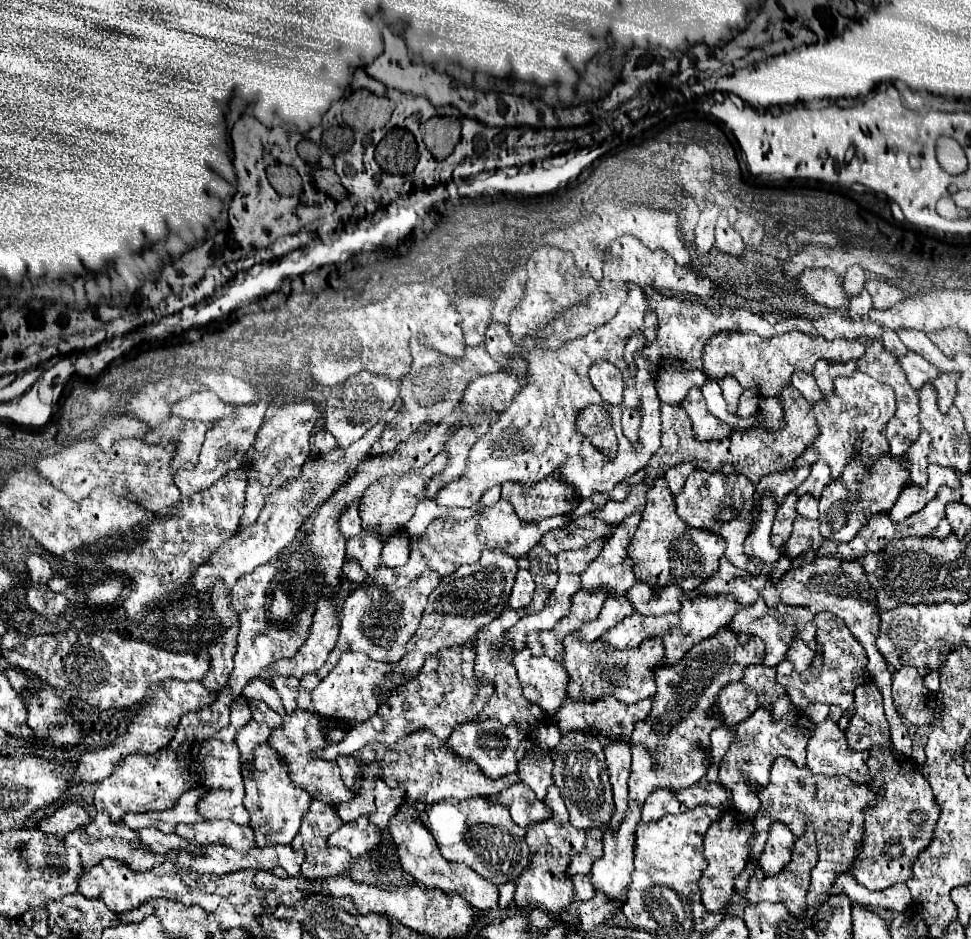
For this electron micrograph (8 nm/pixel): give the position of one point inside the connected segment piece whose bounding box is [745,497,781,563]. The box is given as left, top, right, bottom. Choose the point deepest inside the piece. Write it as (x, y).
(757, 545)

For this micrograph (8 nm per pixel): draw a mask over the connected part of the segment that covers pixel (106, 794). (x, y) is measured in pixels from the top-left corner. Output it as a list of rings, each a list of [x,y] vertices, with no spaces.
[[[161,749],[155,755],[125,757],[125,761],[121,765],[117,765],[117,769],[111,773],[111,777],[99,783],[93,805],[97,811],[107,811],[111,815],[111,821],[119,823],[121,817],[125,813],[129,813],[131,807],[133,809],[141,807],[143,811],[171,809],[183,791],[193,789],[197,785],[199,785],[199,777],[197,777],[197,771],[191,767],[191,761],[181,759],[173,753],[165,753],[165,749]]]

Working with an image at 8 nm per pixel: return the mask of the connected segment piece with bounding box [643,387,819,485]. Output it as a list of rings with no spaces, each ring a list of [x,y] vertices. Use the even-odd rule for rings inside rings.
[[[785,387],[783,393],[779,395],[779,399],[783,403],[785,419],[787,419],[787,427],[783,431],[777,431],[777,433],[765,433],[761,429],[737,431],[731,435],[731,439],[709,441],[709,443],[697,441],[693,437],[693,429],[689,425],[689,417],[683,411],[683,407],[663,405],[661,407],[661,449],[643,467],[645,483],[649,485],[649,481],[653,481],[653,477],[663,477],[667,473],[667,469],[671,469],[673,465],[677,465],[681,461],[693,461],[693,463],[697,463],[697,467],[711,471],[711,473],[737,473],[737,471],[747,473],[751,467],[751,471],[747,473],[749,477],[753,477],[751,483],[757,483],[763,475],[769,475],[773,471],[789,469],[793,465],[793,461],[803,453],[803,449],[817,437],[819,429],[817,429],[815,413],[813,413],[809,401],[805,401],[797,393],[797,389]]]

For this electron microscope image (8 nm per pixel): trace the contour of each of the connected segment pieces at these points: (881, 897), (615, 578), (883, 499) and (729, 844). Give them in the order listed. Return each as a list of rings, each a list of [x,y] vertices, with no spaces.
[[[839,873],[835,877],[835,883],[831,885],[829,895],[845,893],[853,903],[859,903],[863,907],[881,907],[881,909],[897,910],[904,912],[912,903],[911,893],[905,883],[897,883],[883,891],[869,891],[853,881],[849,873]]]
[[[639,513],[623,519],[617,525],[617,533],[605,541],[601,553],[581,573],[581,587],[585,591],[593,593],[595,589],[605,589],[609,597],[621,597],[625,595],[625,589],[637,581],[631,561],[625,553],[625,545],[629,545],[633,533],[637,531],[637,521]]]
[[[855,441],[853,445],[853,457],[849,459],[843,475],[839,479],[833,479],[821,495],[821,505],[819,505],[819,523],[821,523],[821,535],[825,539],[834,541],[835,543],[845,543],[851,541],[855,537],[855,533],[877,513],[889,511],[901,489],[909,483],[909,469],[911,469],[911,461],[907,459],[907,455],[901,457],[889,457],[889,455],[881,455],[881,457],[863,457],[859,453],[859,445],[861,441]]]
[[[725,811],[717,823],[709,827],[705,833],[705,849],[703,855],[707,859],[707,869],[703,871],[699,879],[699,889],[701,889],[701,901],[709,913],[719,913],[729,899],[733,897],[733,877],[745,869],[745,861],[749,859],[749,841],[751,841],[751,831],[753,831],[753,821],[751,817],[745,817],[739,811]]]

